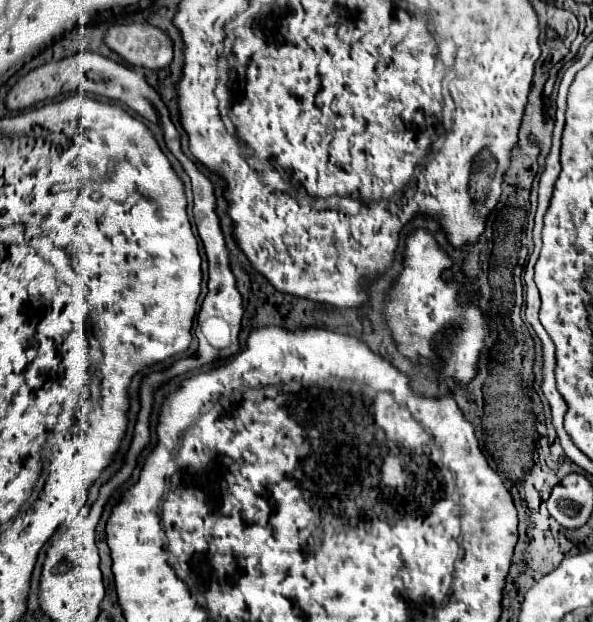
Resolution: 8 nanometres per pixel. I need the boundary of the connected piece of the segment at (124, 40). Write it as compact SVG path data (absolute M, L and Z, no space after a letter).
M113 25L105 33L105 45L127 63L147 69L163 69L173 59L171 39L153 25Z

